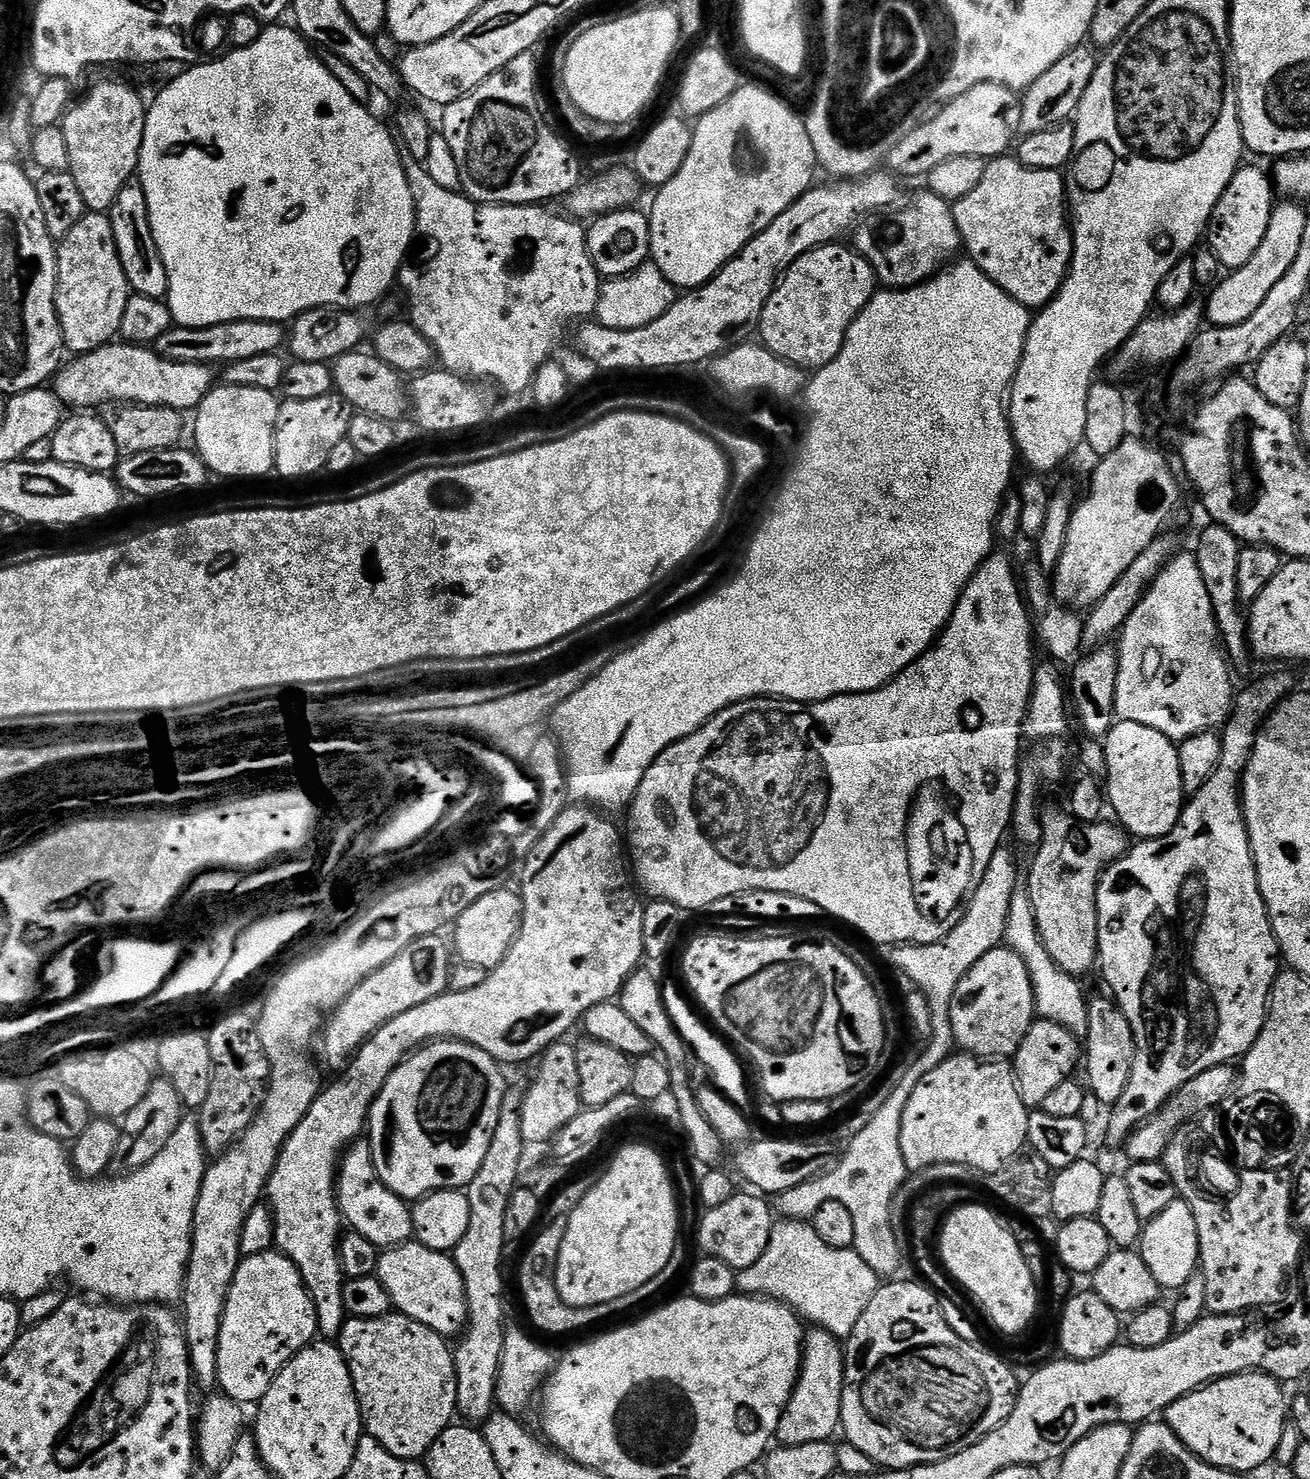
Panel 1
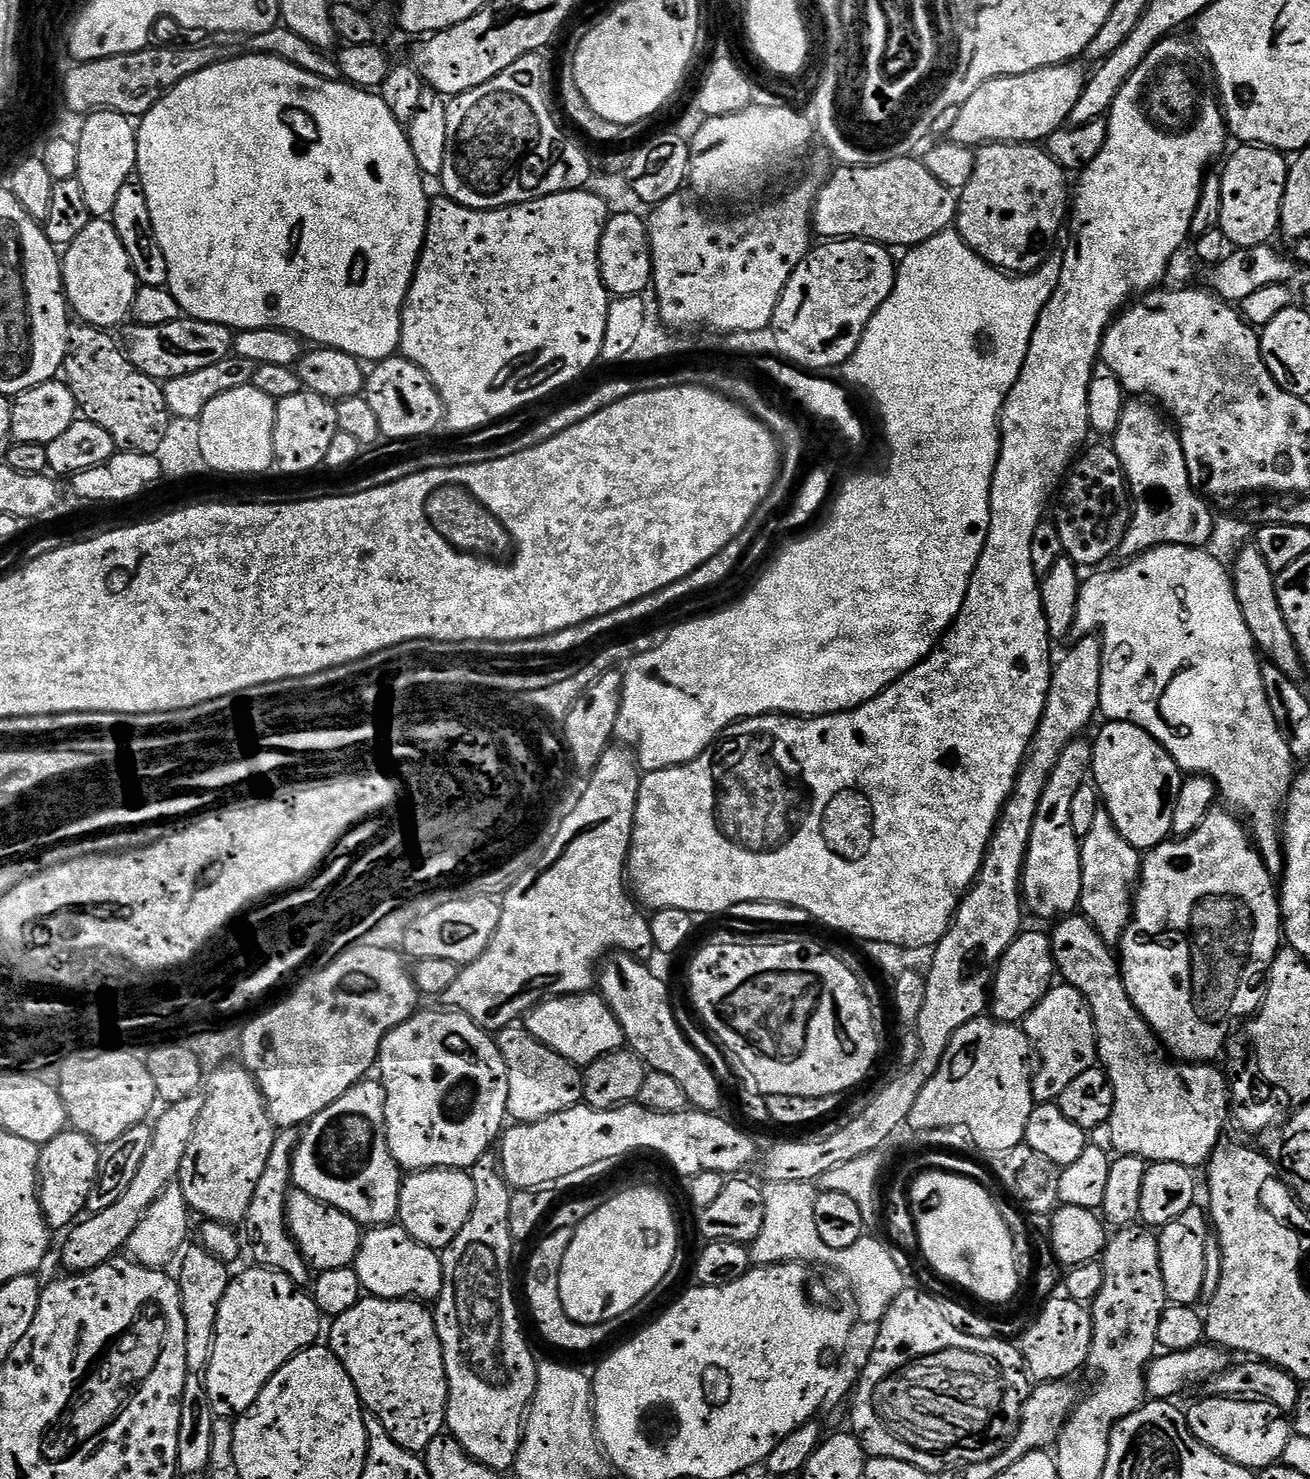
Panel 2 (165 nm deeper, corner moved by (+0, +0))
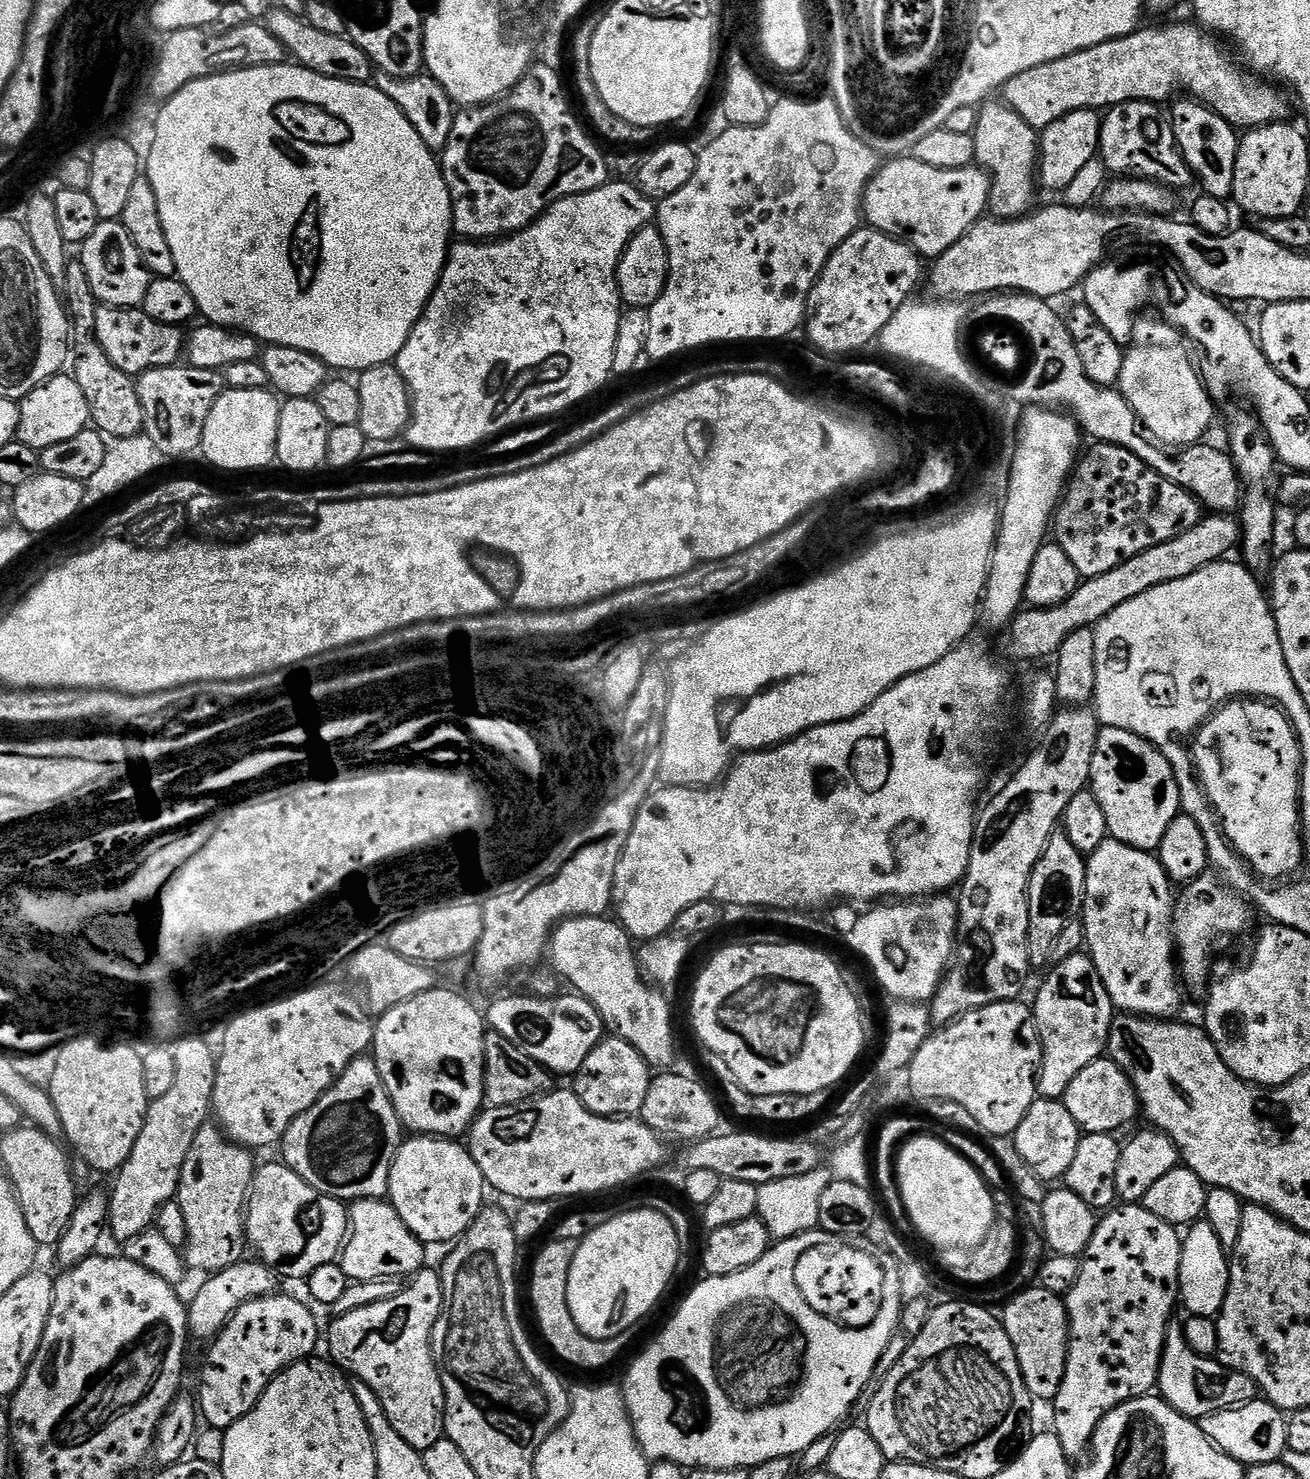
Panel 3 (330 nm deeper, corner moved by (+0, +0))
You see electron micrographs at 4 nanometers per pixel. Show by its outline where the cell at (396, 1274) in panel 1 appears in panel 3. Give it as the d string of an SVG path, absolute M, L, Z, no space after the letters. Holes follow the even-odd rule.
M387 1199L358 1200L348 1213L350 1231L338 1257L349 1281L378 1280L381 1278L411 1278L425 1267L425 1245L398 1218L394 1206Z

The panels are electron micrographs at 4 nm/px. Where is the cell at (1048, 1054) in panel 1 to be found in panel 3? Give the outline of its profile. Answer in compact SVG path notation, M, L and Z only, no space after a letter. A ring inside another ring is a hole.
M1077 954L1053 963L1051 968L1052 973L1045 978L1034 1003L1036 1032L1044 1051L1038 1092L1045 1100L1059 1100L1066 1094L1066 1086L1070 1086L1090 1062L1105 1055L1114 1009L1091 956Z

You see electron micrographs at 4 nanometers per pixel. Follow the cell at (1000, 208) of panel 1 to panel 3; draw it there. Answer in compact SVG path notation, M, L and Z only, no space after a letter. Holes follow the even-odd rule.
M1003 102L992 103L979 105L976 113L976 131L972 133L975 163L987 172L990 181L987 211L998 220L1017 220L1033 211L1037 203L1040 138L1037 129L1030 127L1013 108Z

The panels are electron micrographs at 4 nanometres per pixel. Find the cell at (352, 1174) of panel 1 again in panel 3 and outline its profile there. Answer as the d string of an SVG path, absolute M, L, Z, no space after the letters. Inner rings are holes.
M371 1055L359 1056L339 1078L303 1112L289 1128L284 1131L282 1149L283 1163L287 1164L304 1179L314 1190L327 1196L333 1196L341 1202L358 1200L382 1200L388 1195L390 1170L396 1157L396 1151L402 1143L402 1125L394 1106L390 1102L390 1094L378 1074L378 1066Z

